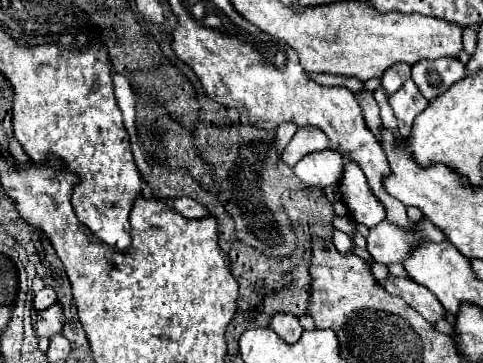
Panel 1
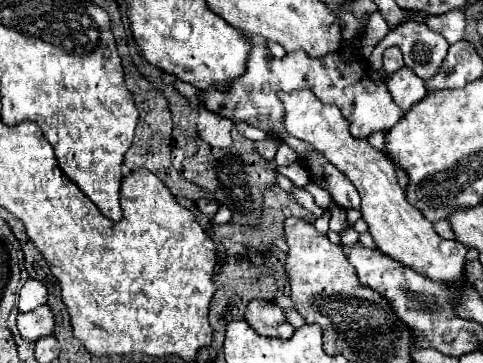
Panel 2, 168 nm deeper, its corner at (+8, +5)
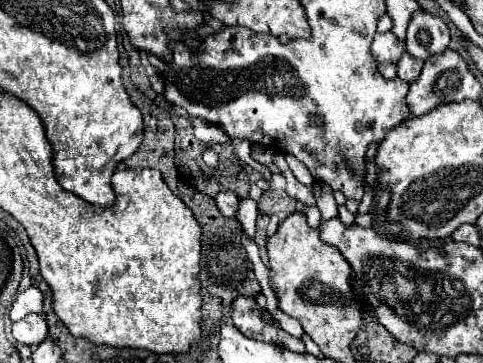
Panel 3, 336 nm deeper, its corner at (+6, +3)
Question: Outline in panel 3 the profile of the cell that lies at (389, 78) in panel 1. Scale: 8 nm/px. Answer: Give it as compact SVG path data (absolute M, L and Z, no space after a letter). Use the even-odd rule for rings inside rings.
M392 32L376 34L372 42L372 54L378 62L398 62L398 58L404 52L404 42L400 42Z

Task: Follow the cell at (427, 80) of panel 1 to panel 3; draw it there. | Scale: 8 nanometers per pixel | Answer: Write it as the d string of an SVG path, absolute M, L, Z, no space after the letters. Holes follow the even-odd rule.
M418 10L412 14L408 36L406 36L406 50L420 60L428 60L434 54L440 54L450 44L450 30L448 24L426 10Z

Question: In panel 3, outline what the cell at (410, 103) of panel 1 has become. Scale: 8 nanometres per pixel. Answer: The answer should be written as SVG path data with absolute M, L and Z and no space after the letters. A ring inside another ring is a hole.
M402 54L402 58L398 60L398 76L406 82L414 82L422 70L424 62L418 62L418 58L410 58L410 54Z

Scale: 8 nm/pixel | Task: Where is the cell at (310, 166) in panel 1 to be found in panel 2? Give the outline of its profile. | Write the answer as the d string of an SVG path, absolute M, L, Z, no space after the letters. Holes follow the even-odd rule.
M298 160L288 164L288 166L282 166L282 168L276 168L282 176L290 178L296 186L306 186L310 182L310 176L308 176L308 168L304 168L304 164L300 164Z

